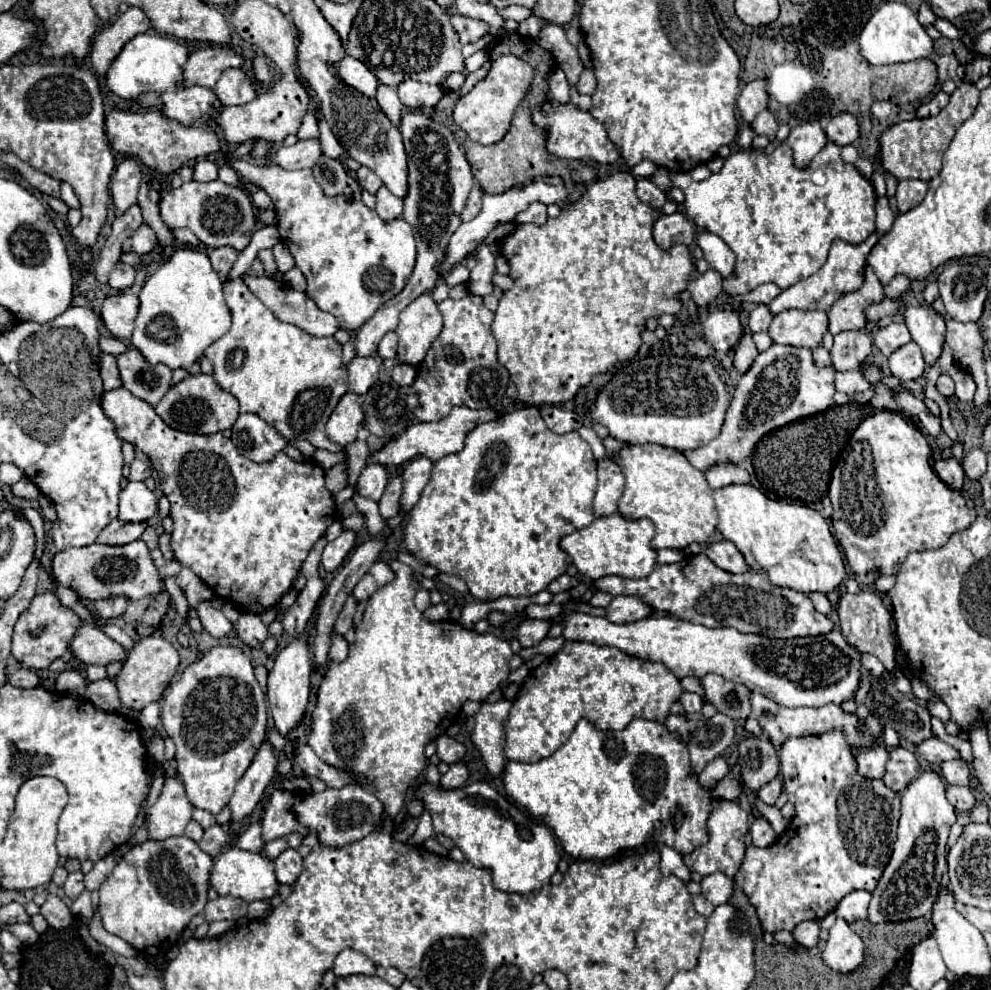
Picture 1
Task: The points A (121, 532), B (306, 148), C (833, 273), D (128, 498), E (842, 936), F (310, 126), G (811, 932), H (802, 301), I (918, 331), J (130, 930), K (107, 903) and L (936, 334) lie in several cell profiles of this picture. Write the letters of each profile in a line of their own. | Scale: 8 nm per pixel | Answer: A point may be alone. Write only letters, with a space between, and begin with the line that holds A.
A
B
C H
D
E
F
G
I L
J K

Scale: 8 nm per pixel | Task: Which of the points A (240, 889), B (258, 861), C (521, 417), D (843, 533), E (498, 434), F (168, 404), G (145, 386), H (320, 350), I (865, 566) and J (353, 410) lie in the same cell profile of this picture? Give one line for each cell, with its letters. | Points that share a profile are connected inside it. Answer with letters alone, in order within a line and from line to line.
A B
C E
D I
F
G
H
J

